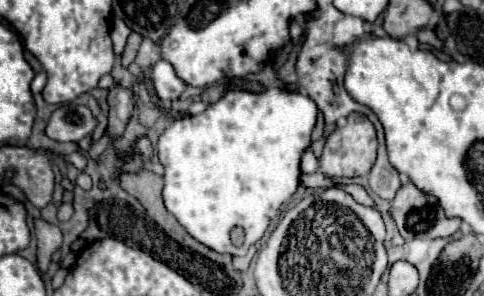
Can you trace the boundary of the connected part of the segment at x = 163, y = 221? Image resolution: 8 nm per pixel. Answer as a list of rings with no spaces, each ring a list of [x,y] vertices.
[[[141,170],[139,174],[121,174],[119,172],[119,180],[121,180],[121,188],[125,192],[129,192],[131,196],[135,196],[143,204],[147,214],[157,222],[157,226],[163,228],[165,234],[171,236],[175,242],[195,250],[197,254],[201,254],[201,256],[205,256],[205,258],[209,258],[213,262],[215,260],[219,264],[231,262],[231,256],[217,254],[211,248],[197,242],[195,238],[191,238],[185,232],[185,228],[175,220],[175,216],[167,212],[167,208],[163,204],[163,196],[161,196],[161,190],[163,190],[163,178],[161,176],[157,176],[157,174],[149,172],[149,170]]]

